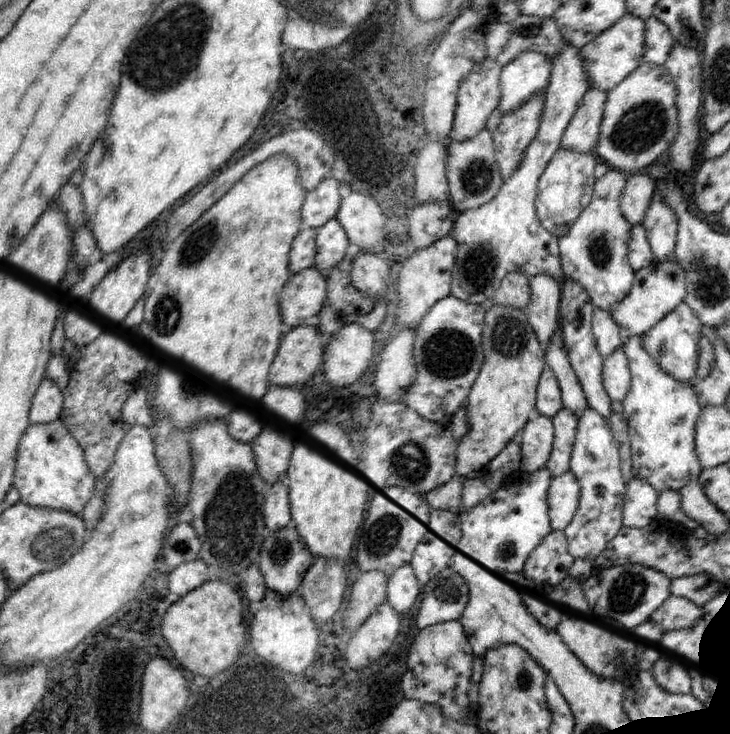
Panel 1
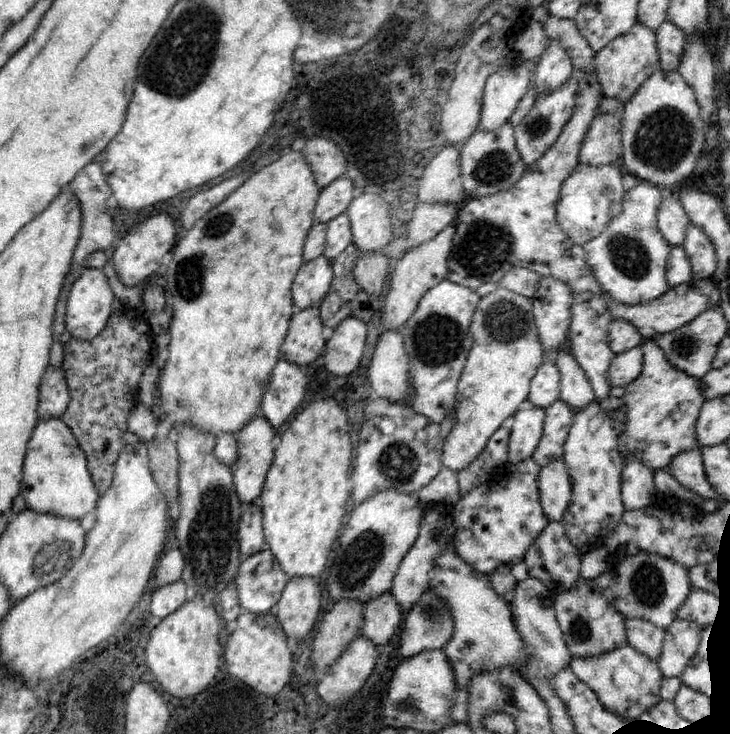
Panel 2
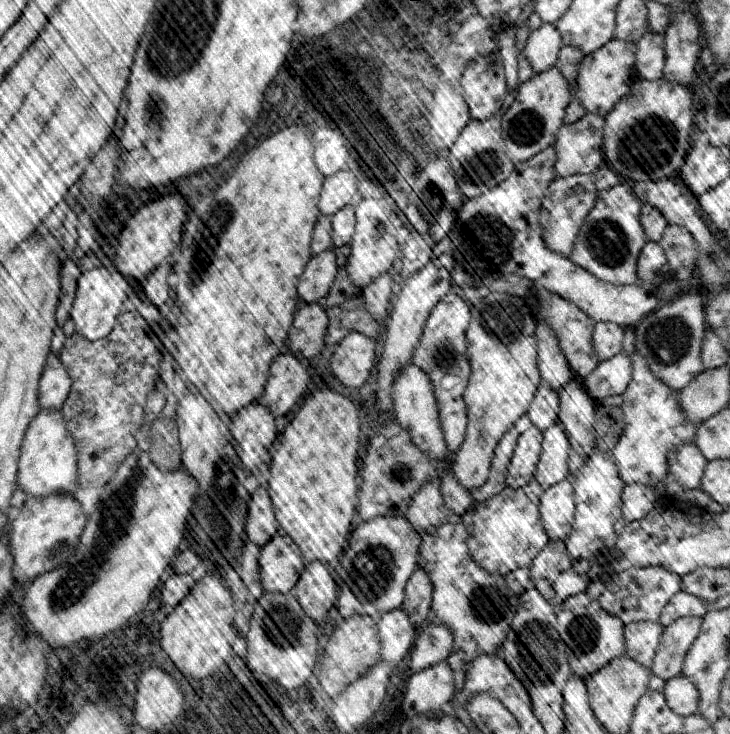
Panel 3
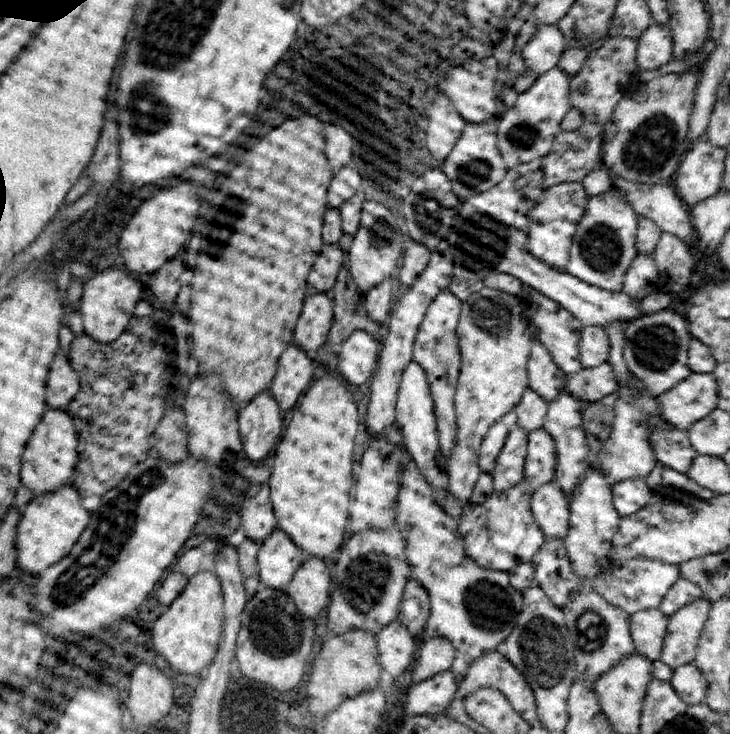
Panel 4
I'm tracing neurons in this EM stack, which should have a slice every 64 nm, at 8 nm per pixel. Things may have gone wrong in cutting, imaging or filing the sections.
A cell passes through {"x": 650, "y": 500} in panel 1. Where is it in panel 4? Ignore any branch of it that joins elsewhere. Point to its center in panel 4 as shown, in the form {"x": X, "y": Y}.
{"x": 628, "y": 497}

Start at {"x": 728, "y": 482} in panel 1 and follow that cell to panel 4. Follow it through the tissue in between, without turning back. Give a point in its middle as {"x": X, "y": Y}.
{"x": 709, "y": 472}

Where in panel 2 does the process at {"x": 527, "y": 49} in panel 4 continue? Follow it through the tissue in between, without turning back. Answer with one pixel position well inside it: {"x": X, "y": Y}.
{"x": 553, "y": 70}

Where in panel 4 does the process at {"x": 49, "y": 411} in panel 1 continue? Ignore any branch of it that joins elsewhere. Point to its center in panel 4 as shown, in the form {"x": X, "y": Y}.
{"x": 62, "y": 384}

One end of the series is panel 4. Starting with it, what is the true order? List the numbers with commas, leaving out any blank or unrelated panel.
4, 3, 2, 1

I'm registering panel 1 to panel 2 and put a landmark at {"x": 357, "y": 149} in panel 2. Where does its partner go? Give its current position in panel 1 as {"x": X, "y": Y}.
{"x": 345, "y": 146}

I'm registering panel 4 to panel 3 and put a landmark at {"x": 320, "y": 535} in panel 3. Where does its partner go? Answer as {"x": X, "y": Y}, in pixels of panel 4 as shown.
{"x": 315, "y": 536}

